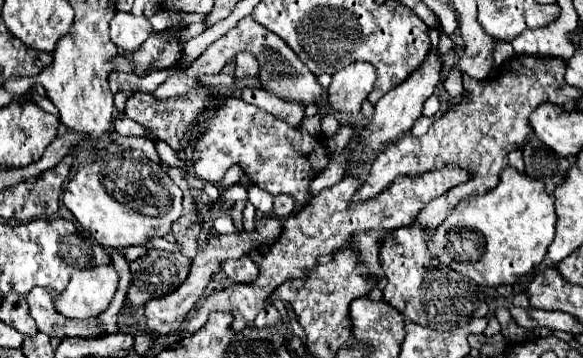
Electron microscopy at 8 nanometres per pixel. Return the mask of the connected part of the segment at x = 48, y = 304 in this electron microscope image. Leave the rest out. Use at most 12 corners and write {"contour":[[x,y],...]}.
{"contour":[[35,287],[27,295],[37,329],[49,337],[95,339],[97,319],[71,321],[55,309],[55,295]]}

